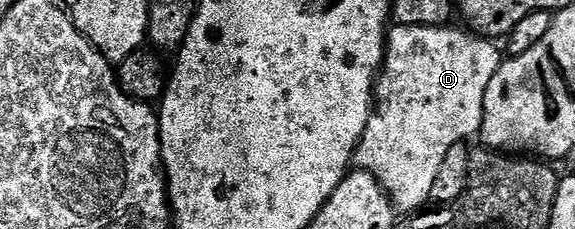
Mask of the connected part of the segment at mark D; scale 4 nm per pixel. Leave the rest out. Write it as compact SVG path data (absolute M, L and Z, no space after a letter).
M454 25L444 27L389 28L386 36L386 58L374 88L374 110L368 117L354 163L367 171L386 190L390 202L399 212L414 213L431 202L432 181L440 173L448 149L457 143L466 143L482 129L484 93L488 81L496 77L504 55L498 52L499 44L469 30L457 31Z

